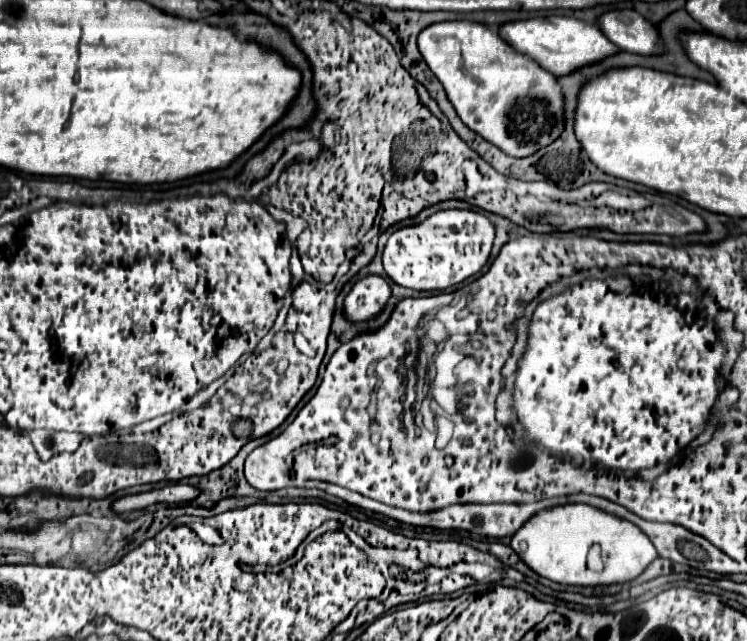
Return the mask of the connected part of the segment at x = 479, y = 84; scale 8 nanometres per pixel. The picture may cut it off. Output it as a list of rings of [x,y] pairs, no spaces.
[[[441,21],[425,27],[417,37],[417,47],[429,65],[429,69],[443,83],[449,101],[457,115],[469,129],[497,145],[501,151],[513,157],[527,157],[541,147],[547,147],[561,135],[563,129],[563,97],[557,85],[557,77],[541,69],[533,59],[513,51],[491,25],[473,21]]]

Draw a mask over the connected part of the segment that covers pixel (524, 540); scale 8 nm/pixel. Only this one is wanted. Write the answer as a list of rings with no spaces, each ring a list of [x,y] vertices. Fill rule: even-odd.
[[[563,505],[557,509],[545,509],[537,513],[529,523],[521,527],[511,539],[511,549],[521,557],[521,561],[533,569],[537,575],[551,579],[561,585],[579,587],[603,587],[629,583],[637,579],[651,561],[657,559],[657,551],[645,533],[631,521],[611,517],[601,509],[589,505]],[[593,543],[601,545],[603,569],[591,571],[585,565],[587,551]]]

